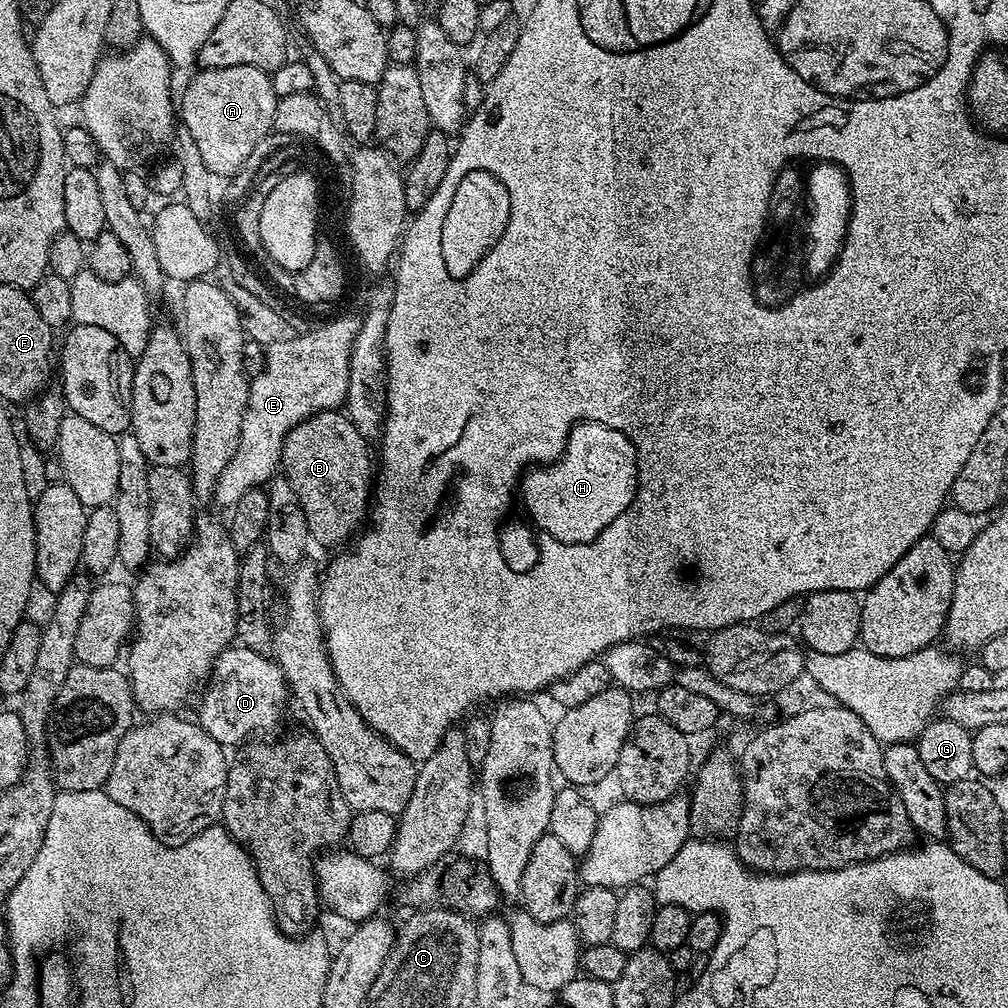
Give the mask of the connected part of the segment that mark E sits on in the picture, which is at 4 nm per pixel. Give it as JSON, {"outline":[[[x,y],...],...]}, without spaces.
{"outline":[[[355,315],[340,316],[322,325],[317,332],[301,331],[285,341],[267,345],[264,369],[251,377],[248,386],[248,405],[242,418],[238,450],[234,450],[234,458],[226,462],[226,470],[222,470],[216,483],[214,499],[218,507],[231,510],[242,494],[267,485],[277,475],[284,439],[298,422],[319,412],[345,407],[350,386],[350,358],[359,329],[360,321]]]}

